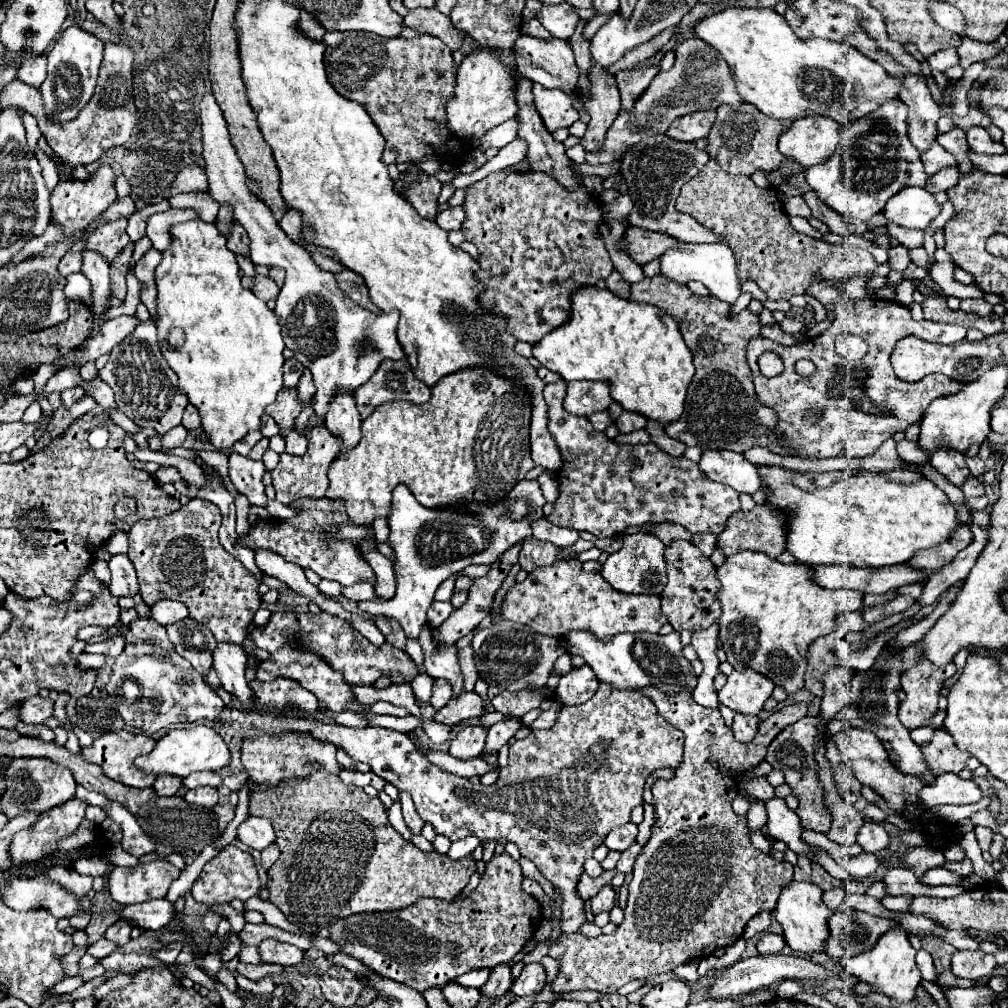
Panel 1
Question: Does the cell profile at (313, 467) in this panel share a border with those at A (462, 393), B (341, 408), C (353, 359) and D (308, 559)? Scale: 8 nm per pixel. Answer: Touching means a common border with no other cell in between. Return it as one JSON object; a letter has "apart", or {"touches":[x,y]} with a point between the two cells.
{"A":{"touches":[327,472]},"B":{"touches":[334,434]},"C":{"touches":[313,416]},"D":{"touches":[307,497]}}

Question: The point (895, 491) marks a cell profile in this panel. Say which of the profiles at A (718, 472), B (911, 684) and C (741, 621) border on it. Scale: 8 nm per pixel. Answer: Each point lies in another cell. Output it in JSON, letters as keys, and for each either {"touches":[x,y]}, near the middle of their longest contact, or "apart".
{"A":{"touches":[760,478]},"B":"apart","C":{"touches":[805,564]}}

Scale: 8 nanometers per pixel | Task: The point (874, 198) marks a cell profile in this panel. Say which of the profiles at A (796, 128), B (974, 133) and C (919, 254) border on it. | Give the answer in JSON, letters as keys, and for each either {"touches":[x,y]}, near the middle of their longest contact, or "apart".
{"A":{"touches":[832,153]},"B":"apart","C":"apart"}

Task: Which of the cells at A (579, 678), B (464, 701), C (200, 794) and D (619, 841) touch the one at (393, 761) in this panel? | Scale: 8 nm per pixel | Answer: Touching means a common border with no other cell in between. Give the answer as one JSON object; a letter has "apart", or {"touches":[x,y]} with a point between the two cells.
{"A":{"touches":[584,701]},"B":"apart","C":"apart","D":{"touches":[614,827]}}

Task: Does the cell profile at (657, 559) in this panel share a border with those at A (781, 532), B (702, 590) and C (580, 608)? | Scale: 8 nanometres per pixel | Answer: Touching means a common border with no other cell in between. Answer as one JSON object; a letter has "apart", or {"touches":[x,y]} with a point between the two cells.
{"A":"apart","B":{"touches":[666,570]},"C":{"touches":[625,592]}}

